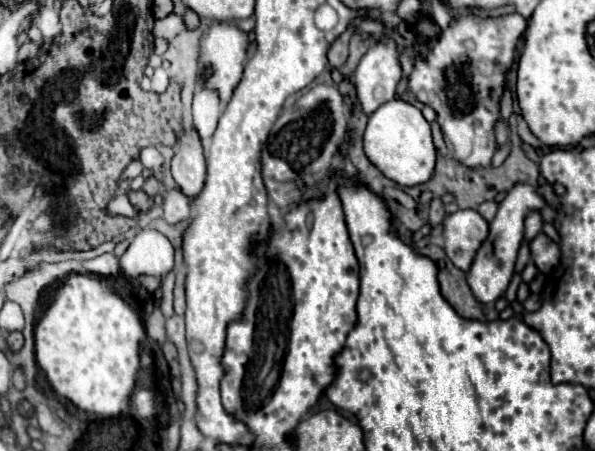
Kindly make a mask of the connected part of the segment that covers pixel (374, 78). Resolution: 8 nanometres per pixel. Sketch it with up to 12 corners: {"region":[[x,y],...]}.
{"region":[[382,36],[354,72],[364,114],[394,100],[396,42]]}

